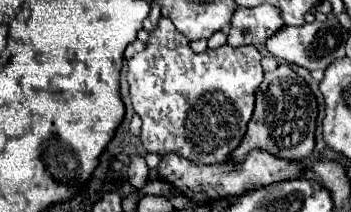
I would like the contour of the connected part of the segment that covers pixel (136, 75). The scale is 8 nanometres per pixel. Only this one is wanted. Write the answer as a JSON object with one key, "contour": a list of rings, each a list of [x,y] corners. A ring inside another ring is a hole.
{"contour":[[[167,18],[159,20],[159,26],[151,32],[147,48],[135,54],[127,64],[127,80],[131,102],[139,118],[143,120],[141,126],[141,142],[147,152],[165,156],[177,154],[187,158],[195,164],[221,164],[225,162],[231,152],[241,144],[247,122],[253,114],[255,90],[261,84],[263,68],[261,68],[261,54],[255,46],[219,46],[217,50],[207,48],[205,52],[193,52],[189,46],[187,36],[183,36]]]}

